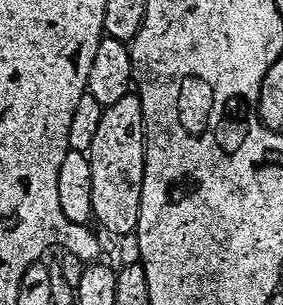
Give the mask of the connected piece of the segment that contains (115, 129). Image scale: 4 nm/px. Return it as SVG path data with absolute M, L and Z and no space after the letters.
M137 93L120 96L116 104L108 104L100 116L100 125L96 127L96 137L88 151L91 164L91 208L93 221L98 221L108 233L114 236L133 234L138 228L140 216L140 192L144 184L144 160L146 159L146 136L142 124L142 105Z

